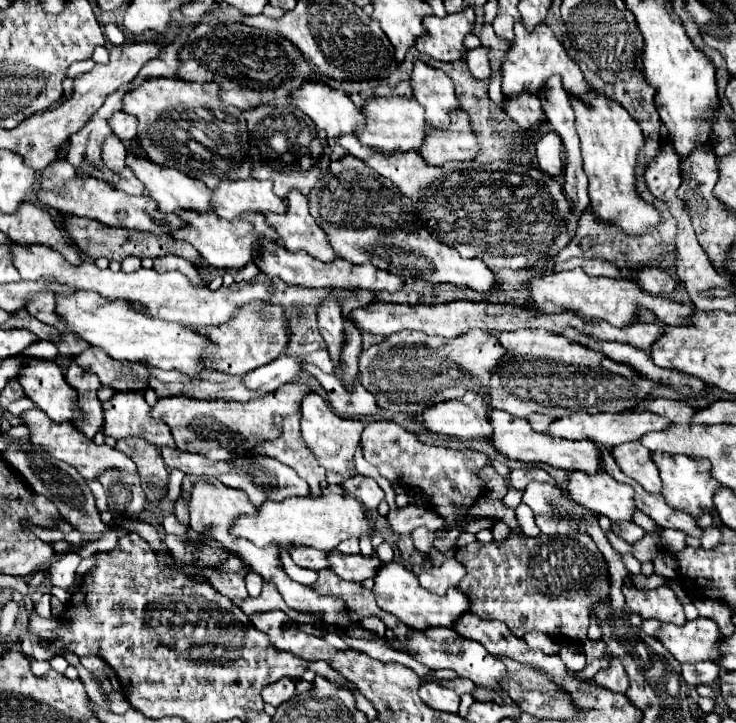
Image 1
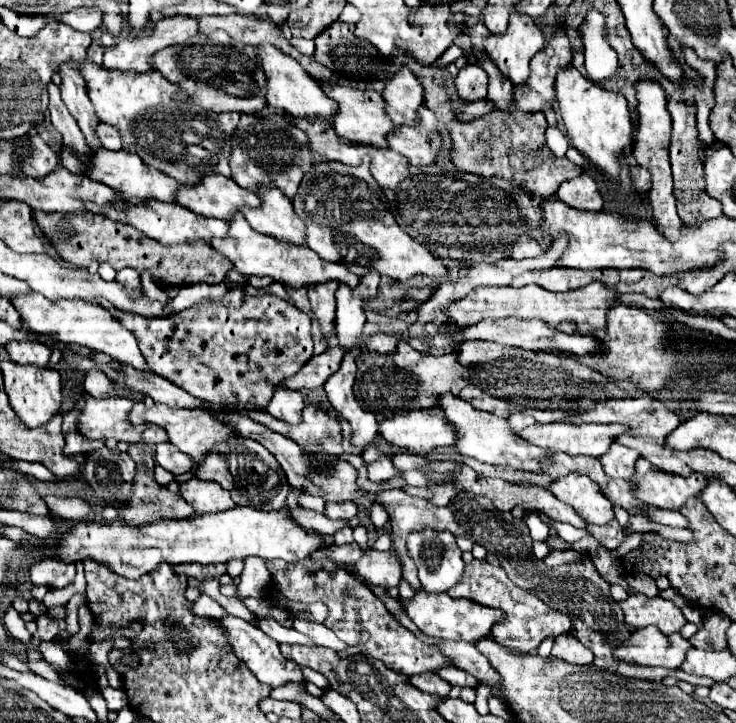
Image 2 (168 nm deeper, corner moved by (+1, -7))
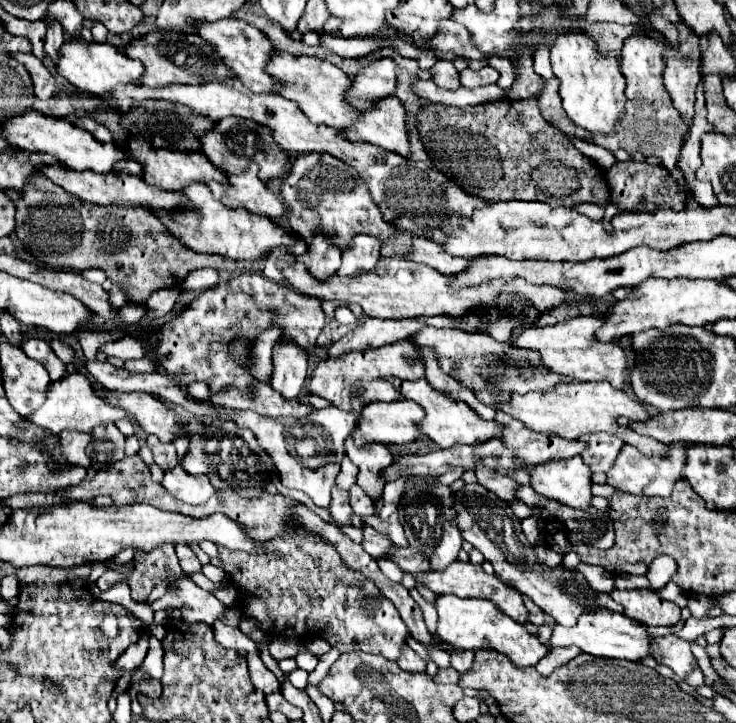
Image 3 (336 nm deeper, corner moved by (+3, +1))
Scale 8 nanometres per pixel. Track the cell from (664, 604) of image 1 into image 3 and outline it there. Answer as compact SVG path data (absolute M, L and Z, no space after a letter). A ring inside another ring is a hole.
M613 590L611 598L625 608L625 616L647 626L673 626L681 620L681 608L651 590Z

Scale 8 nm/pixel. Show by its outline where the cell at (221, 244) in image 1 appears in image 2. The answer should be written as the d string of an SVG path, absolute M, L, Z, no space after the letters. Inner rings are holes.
M155 200L151 204L127 204L127 208L123 210L117 210L115 206L107 204L101 208L101 214L111 218L113 222L121 222L121 224L129 224L137 228L139 232L147 234L153 240L159 240L161 244L179 244L179 242L193 242L193 240L203 240L209 244L213 236L225 236L227 232L225 220L199 216L179 204L159 204Z

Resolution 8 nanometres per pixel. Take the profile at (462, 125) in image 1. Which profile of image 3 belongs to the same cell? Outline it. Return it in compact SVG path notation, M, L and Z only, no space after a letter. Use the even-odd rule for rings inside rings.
M395 96L381 100L377 108L361 112L361 120L349 132L341 132L349 140L361 140L399 156L409 156L409 116L407 108Z

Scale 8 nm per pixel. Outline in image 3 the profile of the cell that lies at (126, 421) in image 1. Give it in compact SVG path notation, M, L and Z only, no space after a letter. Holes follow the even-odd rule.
M81 372L67 374L61 380L53 382L53 388L49 388L49 396L47 396L45 404L41 408L37 408L37 412L33 412L33 416L27 416L29 422L51 430L53 434L59 434L63 430L93 432L95 426L107 424L107 422L117 422L119 418L121 418L121 412L111 410L109 404L107 404L107 400L103 396L99 396L99 392L93 388L93 384L89 382L89 378L85 374L81 374ZM105 406L107 406L107 414L103 416L101 410Z

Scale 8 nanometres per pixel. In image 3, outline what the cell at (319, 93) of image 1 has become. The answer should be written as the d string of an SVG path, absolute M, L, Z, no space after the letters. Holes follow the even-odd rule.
M223 18L217 22L209 22L209 24L197 24L197 32L201 38L205 38L209 44L213 44L213 48L217 48L217 52L221 52L221 58L225 60L225 64L239 76L239 80L251 92L259 92L259 94L261 92L263 94L279 94L281 92L283 84L265 72L265 66L269 64L271 54L275 52L275 46L253 24L239 20L239 18Z

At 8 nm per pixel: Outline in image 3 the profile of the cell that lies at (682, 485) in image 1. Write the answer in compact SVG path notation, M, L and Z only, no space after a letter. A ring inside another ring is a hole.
M625 444L625 448L619 452L613 468L607 472L607 484L611 484L617 490L637 494L637 496L669 496L673 492L673 486L677 480L683 478L685 468L685 448L681 444L673 444L673 450L667 456L645 456L635 446Z

